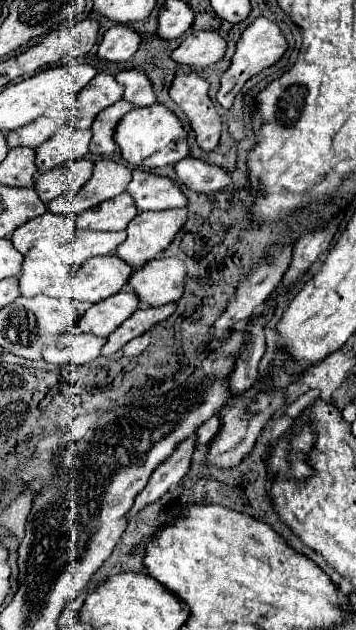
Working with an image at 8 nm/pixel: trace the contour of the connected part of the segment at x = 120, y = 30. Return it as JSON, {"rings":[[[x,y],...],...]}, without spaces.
{"rings":[[[115,25],[103,35],[97,55],[105,61],[127,61],[139,49],[139,43],[141,37],[133,29]]]}

